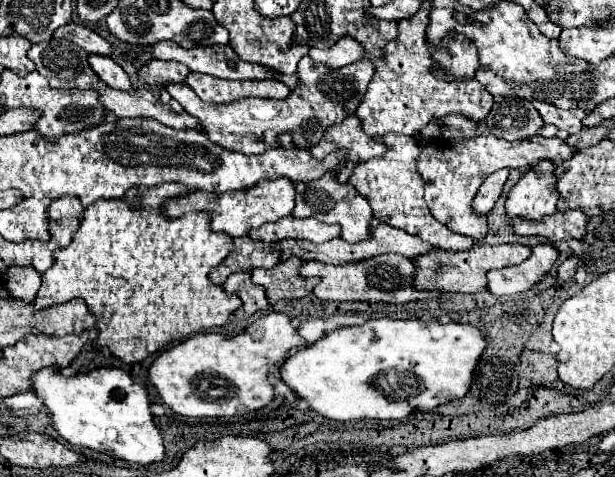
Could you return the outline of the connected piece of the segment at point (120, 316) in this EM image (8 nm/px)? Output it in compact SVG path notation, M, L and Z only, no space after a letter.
M163 183L163 185L155 185L155 189L131 189L131 193L127 193L119 201L95 201L95 203L91 203L83 211L83 221L81 221L81 225L79 225L79 229L75 233L75 239L71 239L71 245L67 245L63 249L57 249L55 251L53 267L43 273L43 283L41 283L41 289L39 289L37 299L35 299L35 309L45 309L45 307L51 307L51 305L65 303L65 301L71 301L75 297L81 297L83 301L87 301L89 311L99 317L99 321L97 321L99 337L95 337L95 347L103 347L103 345L109 347L111 353L115 357L119 357L123 363L139 363L145 357L149 357L151 353L163 349L165 345L177 343L177 341L185 339L191 333L197 333L197 331L203 331L203 329L227 323L229 315L237 307L241 307L241 301L239 301L239 297L235 297L235 293L227 295L227 291L223 287L211 283L209 281L209 273L211 273L211 269L215 269L215 265L219 265L227 257L227 253L231 253L233 237L227 237L227 233L215 233L211 229L211 213L199 213L199 211L191 213L191 215L183 213L183 217L179 217L179 219L171 219L171 217L167 217L163 213L163 205L169 199L175 199L175 197L181 197L181 195L191 195L191 193L193 193L193 189L183 189L183 185Z

